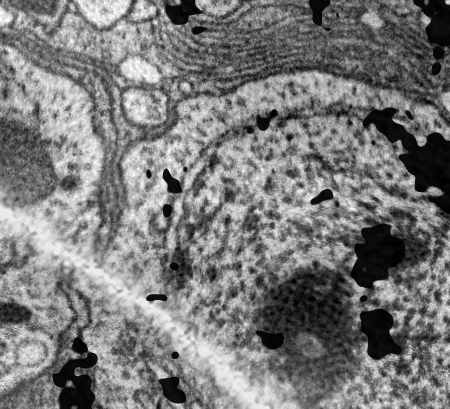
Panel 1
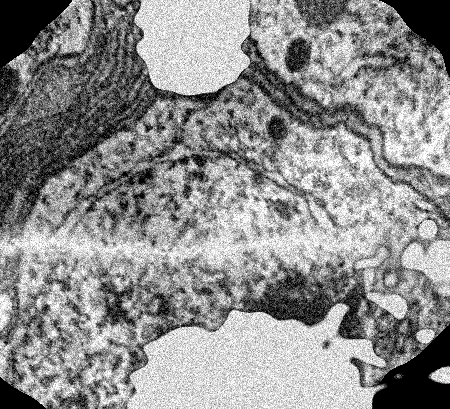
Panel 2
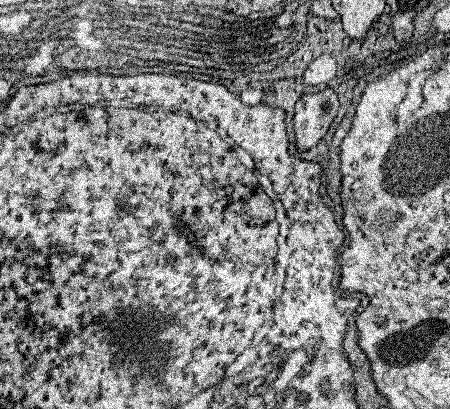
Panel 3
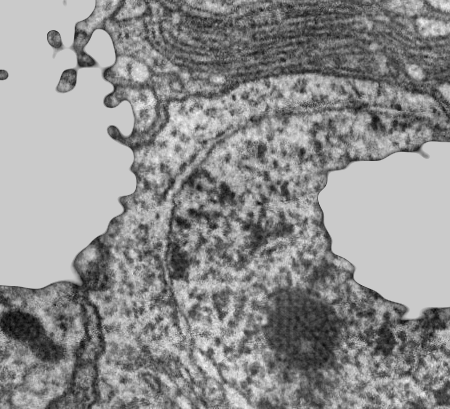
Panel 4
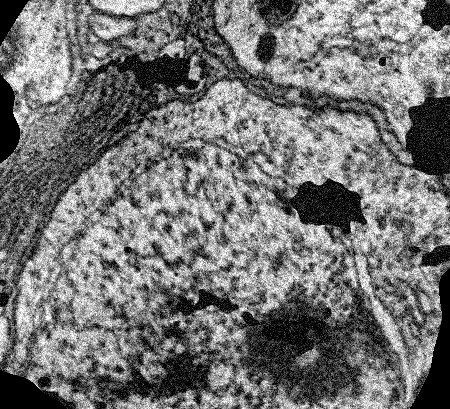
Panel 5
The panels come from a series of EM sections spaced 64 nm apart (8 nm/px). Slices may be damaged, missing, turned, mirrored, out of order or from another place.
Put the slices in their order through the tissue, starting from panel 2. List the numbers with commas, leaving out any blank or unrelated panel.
2, 5, 1, 4, 3

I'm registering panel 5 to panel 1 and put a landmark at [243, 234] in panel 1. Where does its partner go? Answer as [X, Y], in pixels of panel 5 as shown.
[248, 254]

